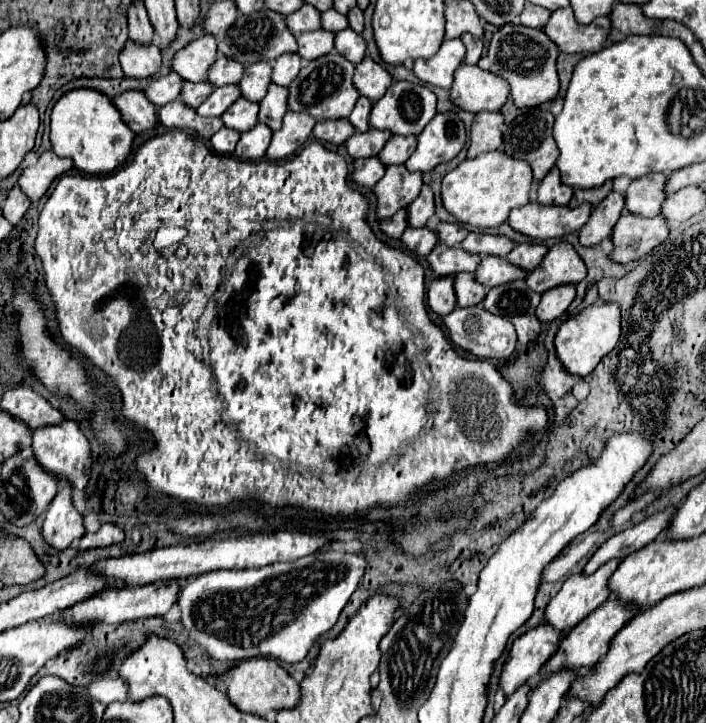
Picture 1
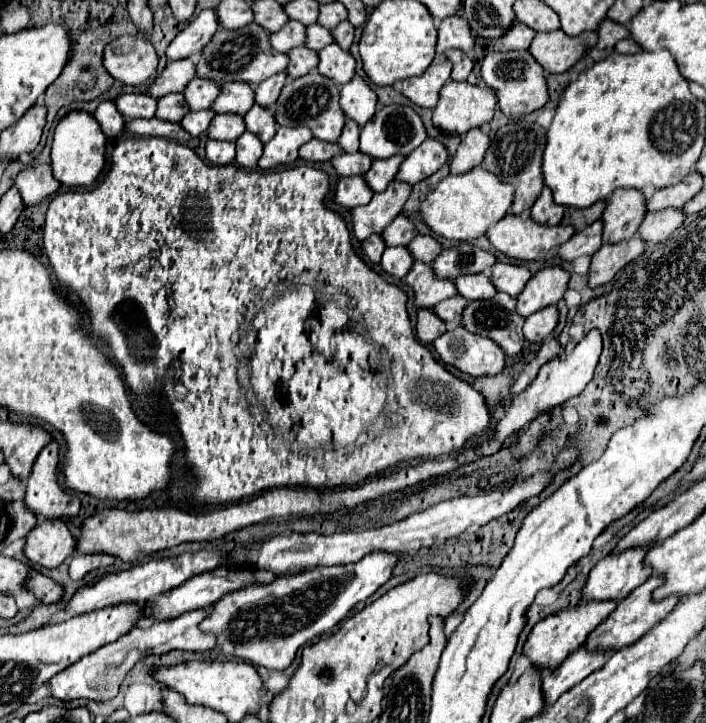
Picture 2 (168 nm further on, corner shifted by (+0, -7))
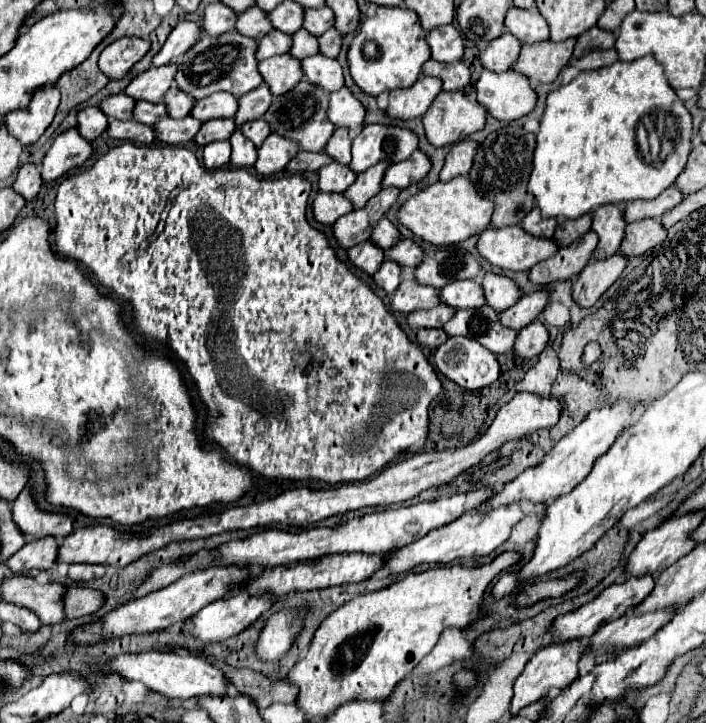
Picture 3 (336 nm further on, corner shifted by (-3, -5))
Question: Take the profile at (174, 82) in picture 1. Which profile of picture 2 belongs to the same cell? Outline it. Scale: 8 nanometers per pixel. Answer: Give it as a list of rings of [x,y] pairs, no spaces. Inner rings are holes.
[[[123,93],[115,99],[117,111],[127,119],[149,119],[153,117],[153,109],[157,109],[157,99],[145,93]]]

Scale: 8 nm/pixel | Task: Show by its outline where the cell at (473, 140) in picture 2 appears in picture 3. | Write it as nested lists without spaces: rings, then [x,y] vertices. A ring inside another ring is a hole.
[[[472,139],[458,141],[446,155],[446,163],[440,171],[440,181],[450,181],[456,175],[468,175],[476,149],[478,149],[478,143]]]

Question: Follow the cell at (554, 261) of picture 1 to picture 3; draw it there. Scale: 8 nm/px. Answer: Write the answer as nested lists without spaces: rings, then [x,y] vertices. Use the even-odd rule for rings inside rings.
[[[546,287],[538,289],[538,291],[532,291],[528,295],[522,295],[516,305],[502,311],[500,319],[506,327],[512,327],[512,329],[520,331],[522,327],[532,323],[544,311],[548,301],[550,301],[550,291]]]

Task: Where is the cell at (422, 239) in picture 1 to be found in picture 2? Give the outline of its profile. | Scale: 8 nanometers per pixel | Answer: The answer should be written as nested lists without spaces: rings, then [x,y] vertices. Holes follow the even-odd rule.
[[[387,247],[381,259],[381,269],[395,279],[401,279],[409,273],[413,265],[413,257],[405,247]]]

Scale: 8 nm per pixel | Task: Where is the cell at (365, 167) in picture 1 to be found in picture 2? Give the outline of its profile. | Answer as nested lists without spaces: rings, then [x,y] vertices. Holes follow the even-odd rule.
[[[345,177],[339,179],[335,193],[333,193],[333,203],[353,209],[357,205],[367,205],[371,201],[373,193],[367,189],[365,181],[361,181],[361,177]]]

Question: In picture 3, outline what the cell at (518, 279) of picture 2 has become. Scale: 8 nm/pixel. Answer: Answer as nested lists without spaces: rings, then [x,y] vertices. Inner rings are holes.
[[[486,273],[482,287],[484,287],[484,293],[486,293],[486,303],[492,305],[498,311],[512,307],[522,297],[518,283],[510,277],[506,277],[506,275]]]

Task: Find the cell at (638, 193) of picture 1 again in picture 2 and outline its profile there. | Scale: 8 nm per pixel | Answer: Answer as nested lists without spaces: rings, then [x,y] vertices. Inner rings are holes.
[[[617,189],[601,215],[603,243],[613,245],[635,237],[641,215],[645,215],[645,197],[635,189]]]

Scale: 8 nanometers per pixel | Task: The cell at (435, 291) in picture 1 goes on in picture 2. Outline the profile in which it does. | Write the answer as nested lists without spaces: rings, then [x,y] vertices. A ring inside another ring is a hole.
[[[421,309],[417,315],[417,327],[415,329],[417,329],[417,339],[427,345],[445,333],[445,323],[441,323],[439,317],[433,317],[431,309]]]

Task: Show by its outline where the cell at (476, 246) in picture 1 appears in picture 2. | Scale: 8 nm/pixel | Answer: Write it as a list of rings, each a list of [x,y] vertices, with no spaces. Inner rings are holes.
[[[461,243],[457,247],[449,247],[441,251],[431,263],[435,277],[449,281],[455,281],[465,273],[467,275],[483,273],[485,269],[491,269],[491,265],[495,265],[495,257],[469,243]]]

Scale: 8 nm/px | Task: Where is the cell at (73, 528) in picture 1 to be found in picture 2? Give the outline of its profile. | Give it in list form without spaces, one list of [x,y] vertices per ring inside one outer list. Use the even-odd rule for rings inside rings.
[[[39,521],[35,531],[25,537],[23,553],[29,561],[55,569],[69,555],[73,555],[73,535],[67,529],[65,521]]]

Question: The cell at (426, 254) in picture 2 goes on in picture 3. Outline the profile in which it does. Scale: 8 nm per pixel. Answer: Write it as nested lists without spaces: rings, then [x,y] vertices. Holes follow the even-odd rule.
[[[402,239],[394,245],[394,249],[390,249],[386,253],[386,257],[394,259],[402,267],[416,267],[416,263],[420,263],[420,259],[424,259],[424,249],[418,243],[414,243],[412,239]]]

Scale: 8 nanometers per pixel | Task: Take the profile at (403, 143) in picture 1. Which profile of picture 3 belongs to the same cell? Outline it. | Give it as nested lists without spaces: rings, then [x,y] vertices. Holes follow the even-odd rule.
[[[376,163],[376,167],[370,167],[368,171],[364,171],[364,175],[358,175],[358,179],[348,187],[348,191],[344,191],[344,195],[354,203],[354,209],[364,207],[368,199],[382,189],[382,177],[388,167],[390,163]]]

